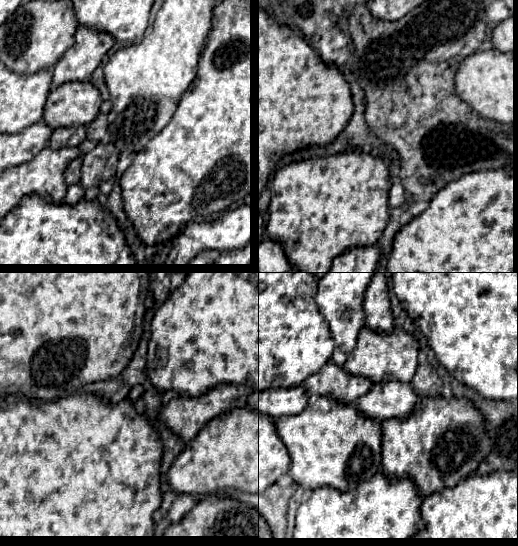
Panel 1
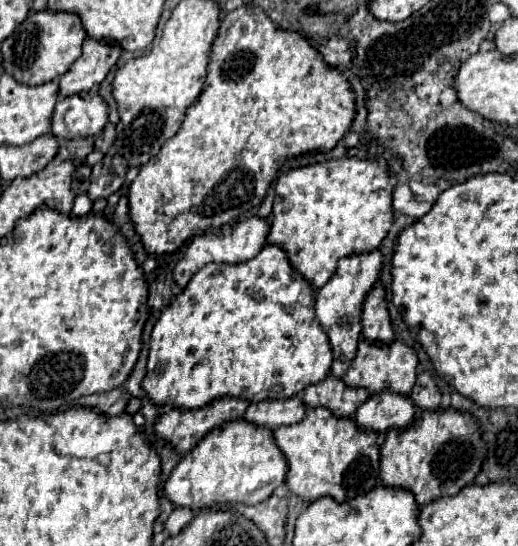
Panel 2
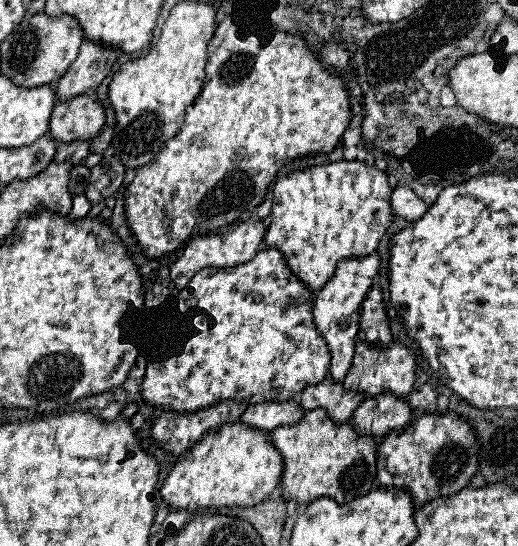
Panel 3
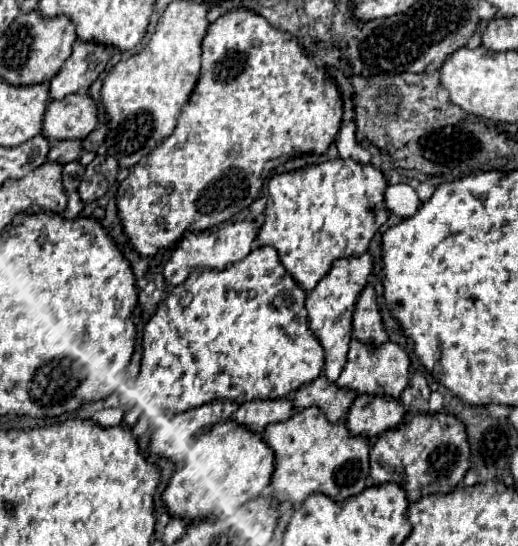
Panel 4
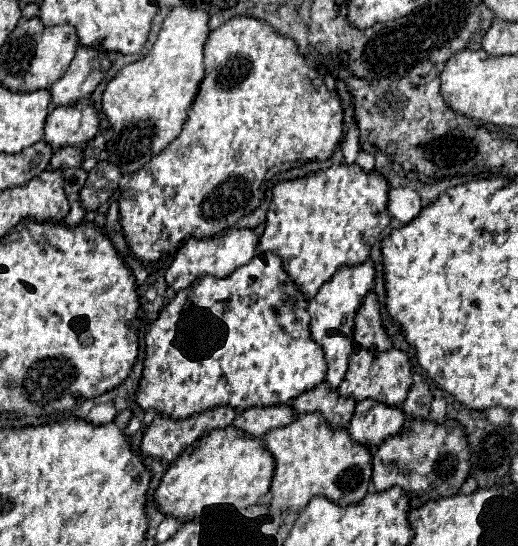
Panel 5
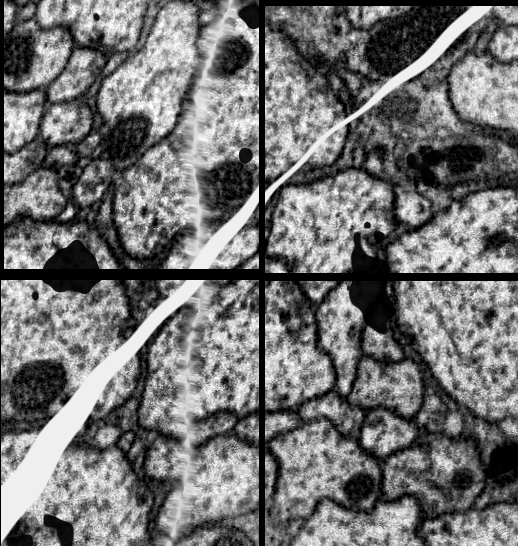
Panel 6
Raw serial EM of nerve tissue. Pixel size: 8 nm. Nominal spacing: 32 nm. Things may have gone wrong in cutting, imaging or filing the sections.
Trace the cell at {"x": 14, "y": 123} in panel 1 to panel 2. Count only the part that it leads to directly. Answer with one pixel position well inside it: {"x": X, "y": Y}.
{"x": 16, "y": 115}

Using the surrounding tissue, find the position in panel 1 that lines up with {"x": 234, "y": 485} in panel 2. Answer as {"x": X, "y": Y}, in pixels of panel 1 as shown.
{"x": 233, "y": 475}

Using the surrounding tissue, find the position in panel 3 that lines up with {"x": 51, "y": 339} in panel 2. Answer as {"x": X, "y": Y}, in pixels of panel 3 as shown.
{"x": 51, "y": 339}

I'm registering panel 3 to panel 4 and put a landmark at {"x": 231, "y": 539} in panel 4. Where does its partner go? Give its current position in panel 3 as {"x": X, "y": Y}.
{"x": 226, "y": 536}

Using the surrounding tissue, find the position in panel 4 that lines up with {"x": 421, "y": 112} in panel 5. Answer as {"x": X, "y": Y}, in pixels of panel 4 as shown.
{"x": 417, "y": 108}

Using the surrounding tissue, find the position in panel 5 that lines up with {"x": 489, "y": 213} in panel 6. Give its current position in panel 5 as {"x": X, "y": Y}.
{"x": 475, "y": 205}

